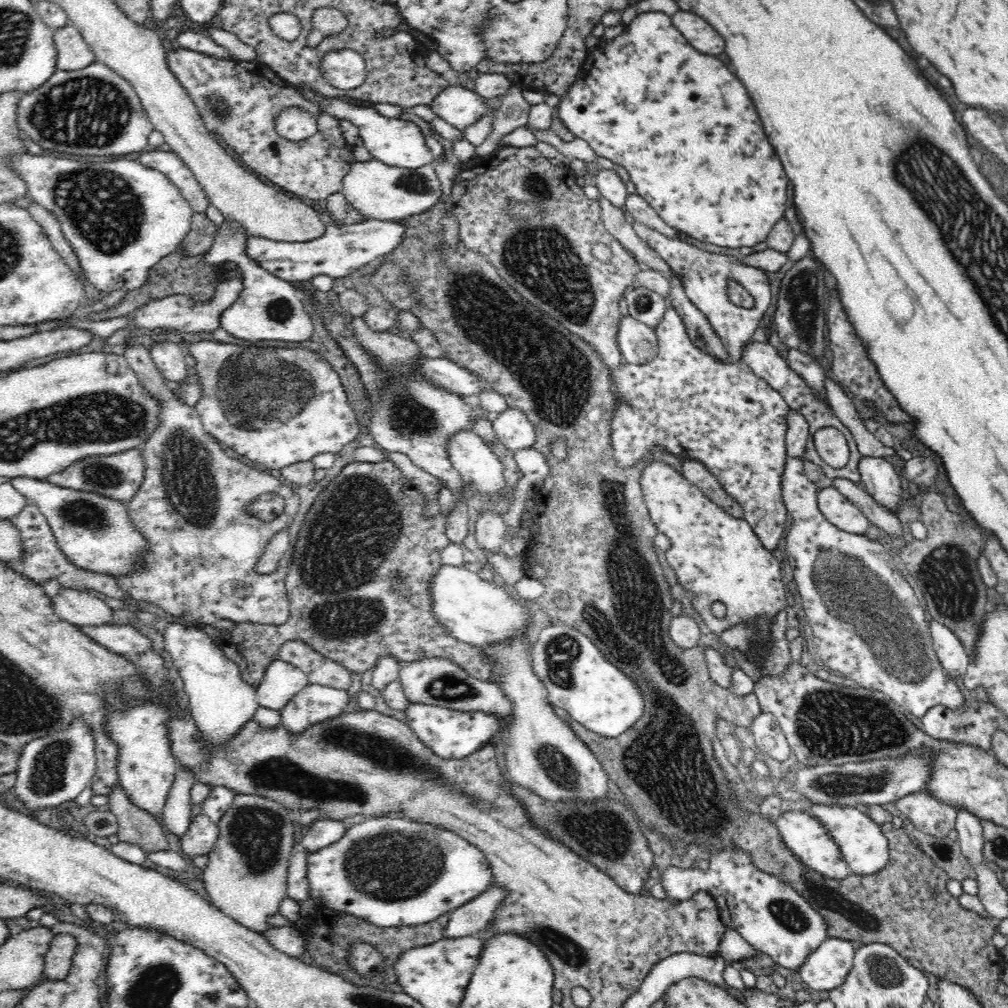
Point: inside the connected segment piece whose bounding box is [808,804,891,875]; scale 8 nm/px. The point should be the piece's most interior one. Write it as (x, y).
(863, 843)

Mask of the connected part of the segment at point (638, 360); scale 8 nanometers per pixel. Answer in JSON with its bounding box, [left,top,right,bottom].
[617,315,656,365]

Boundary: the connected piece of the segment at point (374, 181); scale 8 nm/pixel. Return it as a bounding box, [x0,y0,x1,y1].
[342,159,442,221]

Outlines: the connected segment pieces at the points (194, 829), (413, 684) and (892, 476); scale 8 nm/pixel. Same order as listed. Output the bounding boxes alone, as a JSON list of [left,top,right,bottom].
[[181,812,219,857],[398,658,512,718],[860,457,903,516]]

